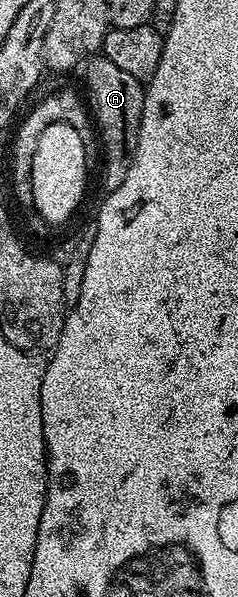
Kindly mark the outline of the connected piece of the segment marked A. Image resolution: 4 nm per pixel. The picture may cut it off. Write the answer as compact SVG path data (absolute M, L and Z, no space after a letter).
M102 55L96 56L86 66L86 69L87 93L85 92L85 97L89 102L89 113L93 118L94 128L97 130L97 141L99 137L100 143L103 144L104 190L110 191L121 187L121 183L125 183L125 175L129 171L135 154L143 114L145 85L144 82L133 79L133 75L121 71L121 67L109 63L109 59Z

